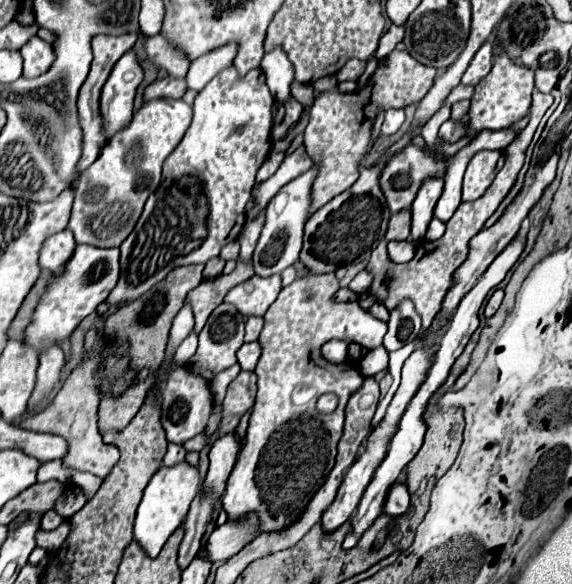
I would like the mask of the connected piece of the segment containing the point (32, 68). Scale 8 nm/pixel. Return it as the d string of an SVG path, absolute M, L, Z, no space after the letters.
M33 36L23 48L23 76L27 78L35 78L43 72L47 72L47 68L51 66L53 60L53 52L51 52L51 44Z

